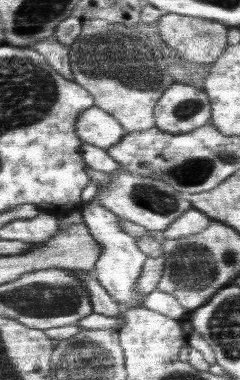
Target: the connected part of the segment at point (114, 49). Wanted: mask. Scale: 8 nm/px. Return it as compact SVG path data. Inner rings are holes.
M105 19L82 21L79 37L69 45L73 80L93 97L97 108L111 113L126 133L155 127L155 103L175 82L167 74L163 56L158 42L151 40L146 30L127 28Z

